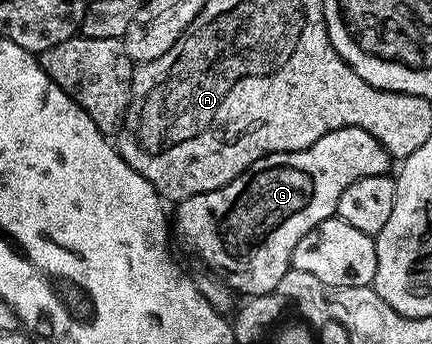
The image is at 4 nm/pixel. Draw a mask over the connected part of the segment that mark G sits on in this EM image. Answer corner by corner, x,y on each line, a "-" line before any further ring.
341,127
324,137
320,137
320,141
308,145
308,149
277,151
271,155
260,157
260,161
256,161
248,169
244,169
244,173
240,173
232,181
228,181
228,185
224,185
220,189
212,189
208,193
200,193
196,197
188,197
182,200
181,203
173,208
172,223
176,231
176,226
178,226
178,231
182,234
183,241
211,267
207,268
217,278
221,279
231,291
242,297
253,297
263,295
264,293
272,293
272,289
276,289
276,285
280,285
280,277
284,277
284,273
292,270
292,253
296,249
296,245
300,245
300,237
304,237
312,229
316,229
316,225
320,225
320,221
335,218
338,202
340,201
340,193
344,193
344,189
348,189
348,185
352,185
352,181
360,181
360,177
376,177
377,175
387,174
391,170
389,168
390,163
392,164
392,156
382,148
380,141
376,141
376,137
372,137
372,133
368,133
359,127

